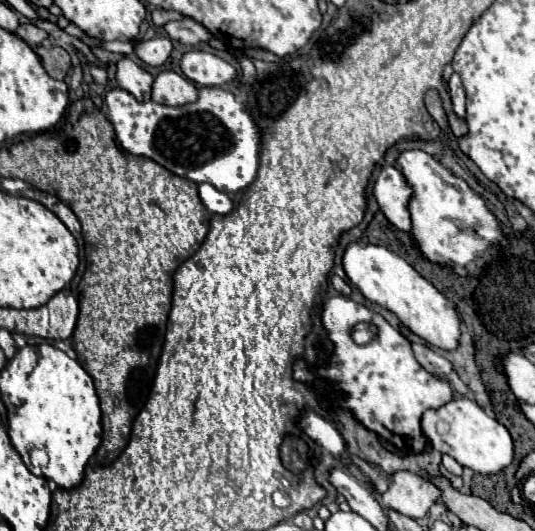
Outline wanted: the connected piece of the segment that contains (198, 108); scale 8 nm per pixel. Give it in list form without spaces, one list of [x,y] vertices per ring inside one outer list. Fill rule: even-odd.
[[[201,87],[197,101],[179,107],[137,101],[125,89],[111,89],[107,93],[107,109],[107,119],[127,153],[151,159],[175,175],[195,183],[209,183],[229,195],[249,187],[257,175],[261,129],[253,113],[227,89]],[[177,143],[189,143],[181,155],[177,155]]]

